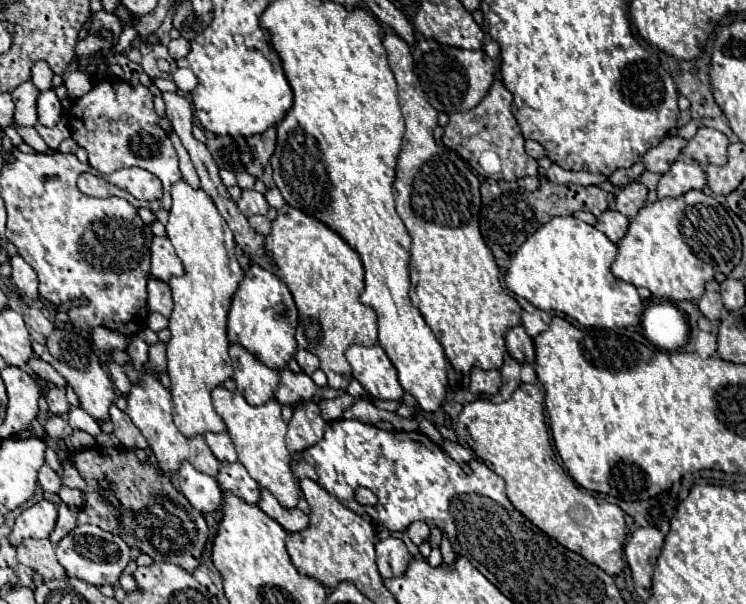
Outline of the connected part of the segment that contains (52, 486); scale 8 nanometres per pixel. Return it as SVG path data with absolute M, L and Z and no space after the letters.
M44 464L40 470L38 470L38 482L40 482L40 486L46 490L46 492L58 492L60 490L60 478L56 476L56 472L48 466L48 464Z

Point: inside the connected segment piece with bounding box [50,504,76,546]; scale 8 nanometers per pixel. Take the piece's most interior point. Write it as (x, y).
(66, 521)

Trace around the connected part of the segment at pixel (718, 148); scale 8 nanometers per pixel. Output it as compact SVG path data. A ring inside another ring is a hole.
M698 128L696 136L688 140L688 146L682 150L684 156L694 158L702 166L716 164L724 166L728 160L728 138L714 128Z

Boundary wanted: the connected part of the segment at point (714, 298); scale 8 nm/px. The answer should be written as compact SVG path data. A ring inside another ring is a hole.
M716 280L708 282L708 284L706 284L706 290L704 290L704 294L702 294L702 298L698 300L698 308L700 308L700 312L702 312L708 320L716 320L716 318L720 316L722 308L724 308L718 288L720 288L720 286L718 286Z

